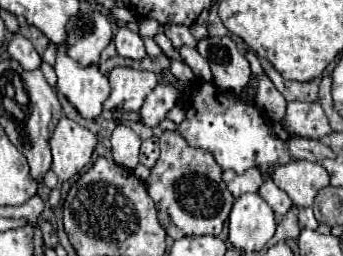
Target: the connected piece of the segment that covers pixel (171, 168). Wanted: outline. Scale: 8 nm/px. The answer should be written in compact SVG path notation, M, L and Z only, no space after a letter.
M163 131L159 143L161 157L145 181L149 195L157 205L159 223L171 239L183 239L191 235L219 235L235 199L221 179L223 171L213 159L213 153L205 149L193 149L179 135L179 131Z

